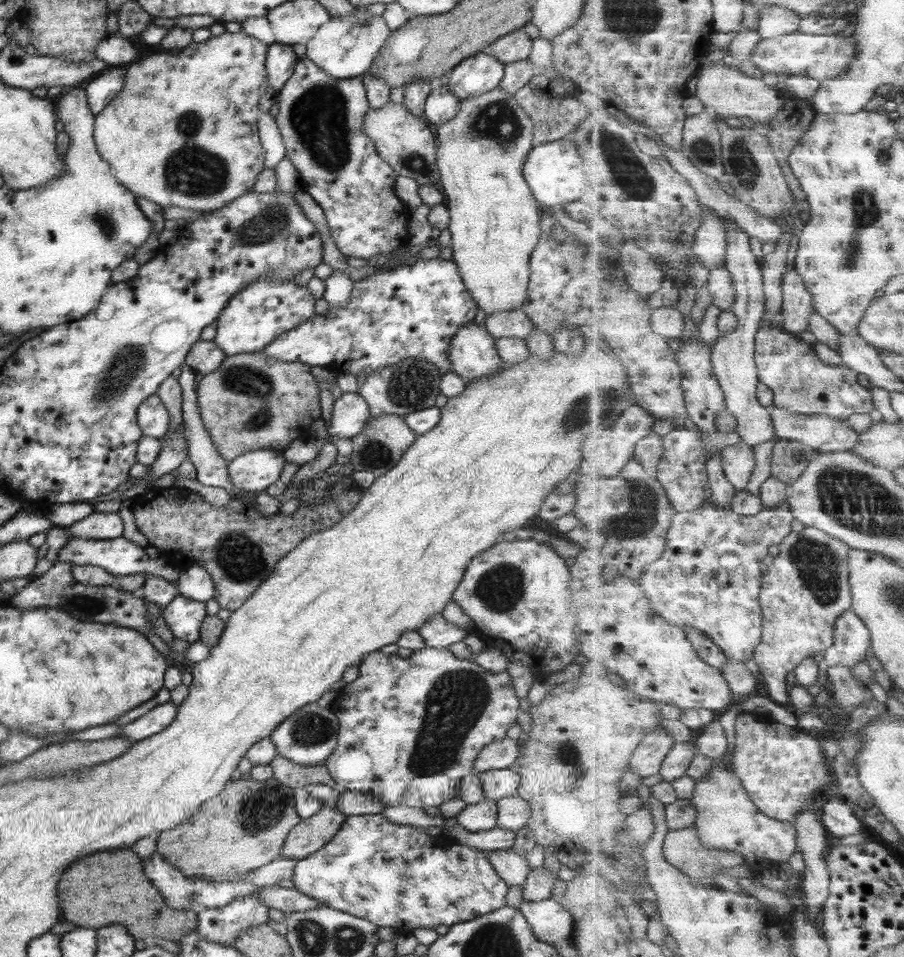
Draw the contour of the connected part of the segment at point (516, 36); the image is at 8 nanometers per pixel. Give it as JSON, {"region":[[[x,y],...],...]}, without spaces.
{"region":[[[523,27],[509,32],[492,42],[485,50],[493,55],[501,64],[509,64],[520,60],[526,60],[531,50],[532,39],[523,31]]]}

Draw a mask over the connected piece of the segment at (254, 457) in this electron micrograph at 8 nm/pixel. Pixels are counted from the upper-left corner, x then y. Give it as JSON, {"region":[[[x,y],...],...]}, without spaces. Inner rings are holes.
{"region":[[[275,449],[255,450],[230,460],[226,464],[227,476],[233,488],[263,495],[265,488],[279,478],[285,463],[282,452]]]}

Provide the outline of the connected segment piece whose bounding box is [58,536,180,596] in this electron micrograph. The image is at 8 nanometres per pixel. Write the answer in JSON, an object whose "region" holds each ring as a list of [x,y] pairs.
{"region":[[[122,536],[109,540],[82,539],[71,537],[68,543],[58,552],[58,560],[68,562],[73,566],[97,566],[112,574],[115,578],[130,574],[157,575],[164,578],[167,582],[173,583],[175,595],[180,595],[177,584],[179,569],[173,567],[163,557],[150,559],[145,554],[143,548],[135,545],[134,542],[124,539]]]}

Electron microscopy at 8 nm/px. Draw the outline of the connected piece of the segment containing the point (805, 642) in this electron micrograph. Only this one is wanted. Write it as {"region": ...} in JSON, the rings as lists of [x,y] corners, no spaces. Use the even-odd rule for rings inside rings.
{"region":[[[809,526],[802,531],[793,531],[779,544],[779,548],[780,551],[774,557],[773,563],[765,567],[764,571],[760,592],[764,612],[764,636],[761,644],[755,649],[753,659],[763,676],[762,683],[766,686],[770,698],[787,708],[792,705],[787,692],[789,672],[794,672],[805,658],[811,658],[817,652],[824,652],[833,646],[837,619],[853,606],[849,568],[852,547],[824,530]]]}

